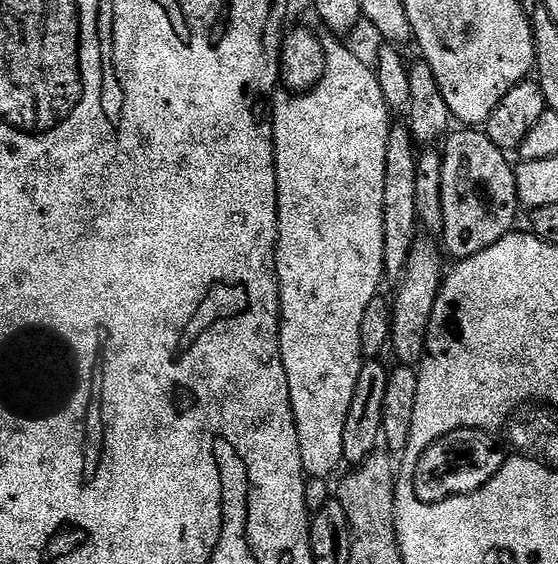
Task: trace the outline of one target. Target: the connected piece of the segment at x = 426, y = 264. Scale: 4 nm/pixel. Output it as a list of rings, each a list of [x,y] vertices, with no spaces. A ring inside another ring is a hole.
[[[424,239],[417,240],[408,256],[408,265],[399,282],[400,290],[396,293],[396,306],[392,309],[392,349],[402,364],[412,367],[419,366],[424,360],[430,315],[434,315],[434,303],[446,276],[445,266],[440,266],[441,250],[437,249]]]

